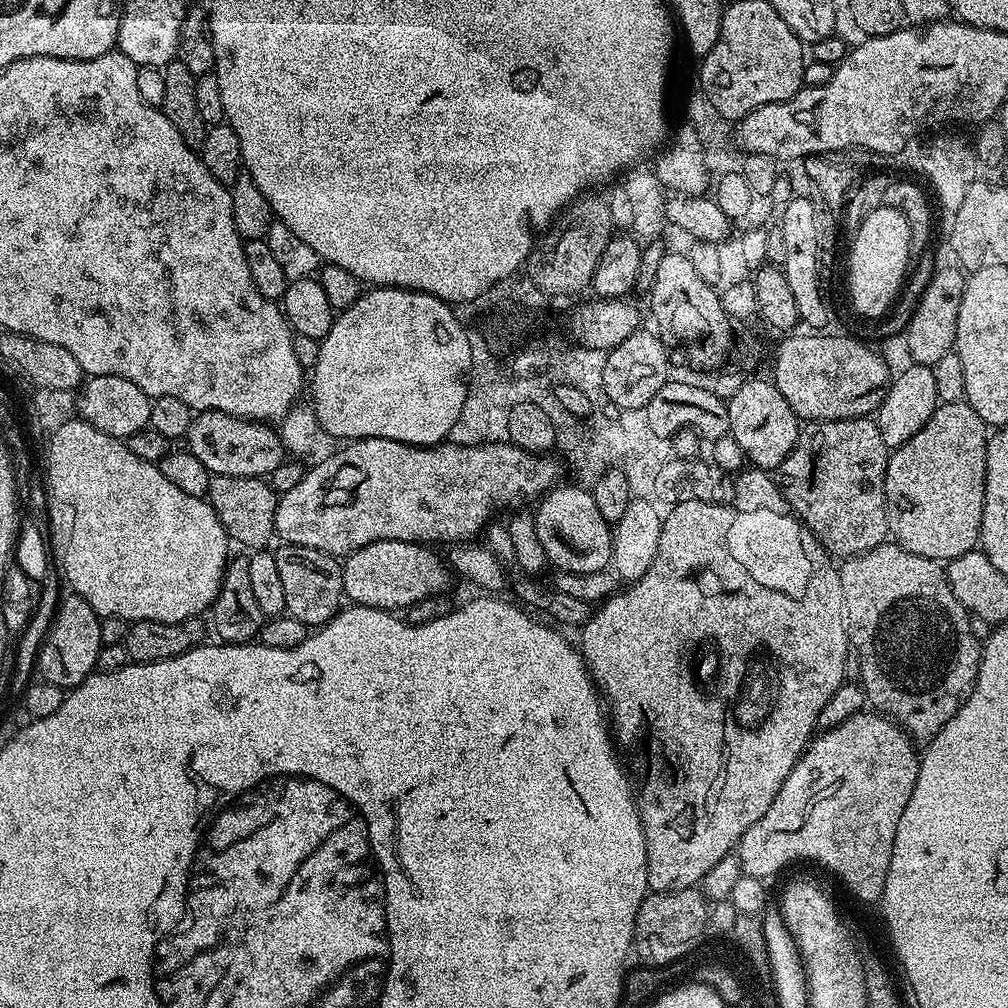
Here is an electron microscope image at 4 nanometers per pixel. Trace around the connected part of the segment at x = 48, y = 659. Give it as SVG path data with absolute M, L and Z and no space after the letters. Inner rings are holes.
M68 594L59 601L52 624L40 644L38 672L43 679L65 690L77 688L85 678L97 671L96 659L101 650L101 617L83 598Z

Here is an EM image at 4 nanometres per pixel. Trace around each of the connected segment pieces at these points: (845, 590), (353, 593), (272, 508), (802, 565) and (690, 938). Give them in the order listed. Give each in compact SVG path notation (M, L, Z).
M885 542L879 544L874 550L863 552L860 556L849 556L839 565L840 581L842 582L842 606L844 607L844 626L848 633L848 642L853 653L860 655L860 677L858 683L863 688L867 703L881 716L888 717L896 724L900 725L913 741L927 742L946 726L958 714L958 710L966 702L966 698L971 694L972 688L976 684L976 675L982 655L981 637L976 637L976 632L972 629L974 625L973 617L954 598L954 590L950 590L948 573L945 565L939 560L922 558L918 554L910 554L910 550L901 548L895 542Z
M397 540L370 542L370 546L362 546L362 550L354 550L342 560L345 597L353 605L362 608L407 610L423 599L447 593L450 568L441 557L439 560L432 552L435 551L423 544Z
M213 476L206 497L208 505L218 514L218 522L228 531L229 541L241 544L247 550L264 550L269 547L268 539L273 539L276 531L276 501L278 493L272 489L267 479L258 476Z
M728 504L725 512L731 516L728 532L725 532L725 546L728 556L736 558L754 578L760 578L772 586L798 590L808 578L808 560L802 552L801 537L803 525L791 513L774 510L738 511L734 504Z
M699 887L677 892L649 891L644 897L636 919L634 952L648 966L663 966L680 960L708 932L710 900Z

